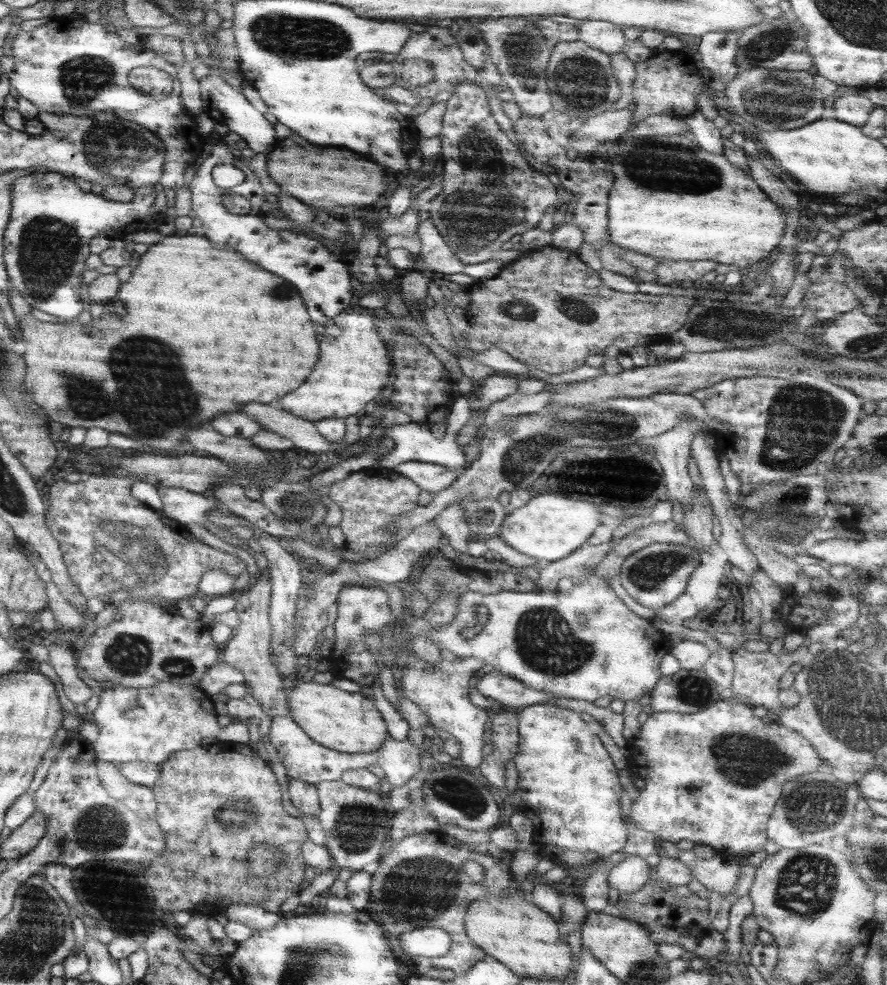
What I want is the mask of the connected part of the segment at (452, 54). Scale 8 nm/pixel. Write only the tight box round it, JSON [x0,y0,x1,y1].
[390,26,473,104]

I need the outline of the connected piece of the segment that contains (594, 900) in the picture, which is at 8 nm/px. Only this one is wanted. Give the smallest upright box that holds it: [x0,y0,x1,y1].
[577,852,622,913]

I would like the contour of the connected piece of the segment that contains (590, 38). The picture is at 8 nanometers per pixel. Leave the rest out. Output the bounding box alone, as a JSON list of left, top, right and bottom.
[575,20,626,57]

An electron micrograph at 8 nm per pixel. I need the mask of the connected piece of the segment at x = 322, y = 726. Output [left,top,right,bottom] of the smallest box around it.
[287,679,388,754]

